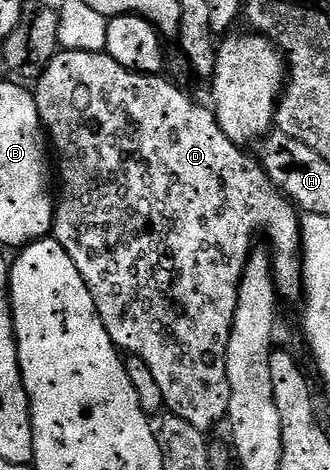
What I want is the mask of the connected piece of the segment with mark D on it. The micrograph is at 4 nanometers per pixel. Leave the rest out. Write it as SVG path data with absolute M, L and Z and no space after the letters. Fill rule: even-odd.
M62 50L48 64L48 68L36 80L38 90L33 91L34 103L38 105L38 116L42 120L45 133L48 135L49 145L58 153L58 170L56 166L56 178L62 181L62 187L57 187L56 190L56 205L54 207L54 229L52 237L61 244L64 252L68 252L68 256L72 256L72 264L76 264L76 268L80 272L80 276L84 276L84 284L88 284L88 292L92 292L92 300L96 304L96 308L100 312L100 320L104 324L104 328L108 332L108 336L114 341L115 346L119 351L125 352L127 355L142 358L144 364L148 364L148 368L152 368L152 377L155 378L156 384L160 384L160 392L164 392L164 407L169 413L180 416L180 420L188 420L188 424L192 424L195 428L200 428L207 432L213 431L212 428L218 421L227 417L230 408L230 385L226 379L226 345L230 339L232 332L232 320L236 316L236 304L238 303L238 289L240 288L240 280L242 273L246 267L246 261L250 255L252 247L255 245L254 233L257 230L262 230L266 226L266 234L270 237L269 245L272 247L272 257L274 260L274 268L276 271L276 281L278 283L278 293L283 299L294 298L303 293L302 278L304 271L302 269L302 224L300 221L299 211L296 209L290 199L285 198L277 188L272 184L272 180L266 175L262 169L262 163L257 157L246 158L247 151L243 147L235 146L232 140L228 140L228 136L224 136L224 132L220 128L220 124L214 118L213 109L209 105L201 106L198 102L193 102L184 91L178 86L173 86L166 79L166 76L155 76L152 74L138 74L135 70L124 68L120 64L116 64L116 60L112 60L112 56L108 56L105 52L97 54L96 52L72 52L71 50Z

